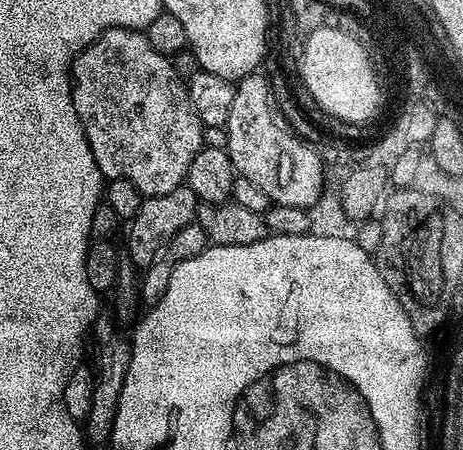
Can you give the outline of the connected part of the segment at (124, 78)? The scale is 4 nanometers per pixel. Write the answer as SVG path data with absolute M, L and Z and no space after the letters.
M111 28L103 32L73 62L73 103L83 124L91 152L106 179L131 180L143 196L163 196L179 188L189 177L191 160L205 145L205 126L189 99L186 79L177 75L170 59L155 52L144 33L127 28Z

